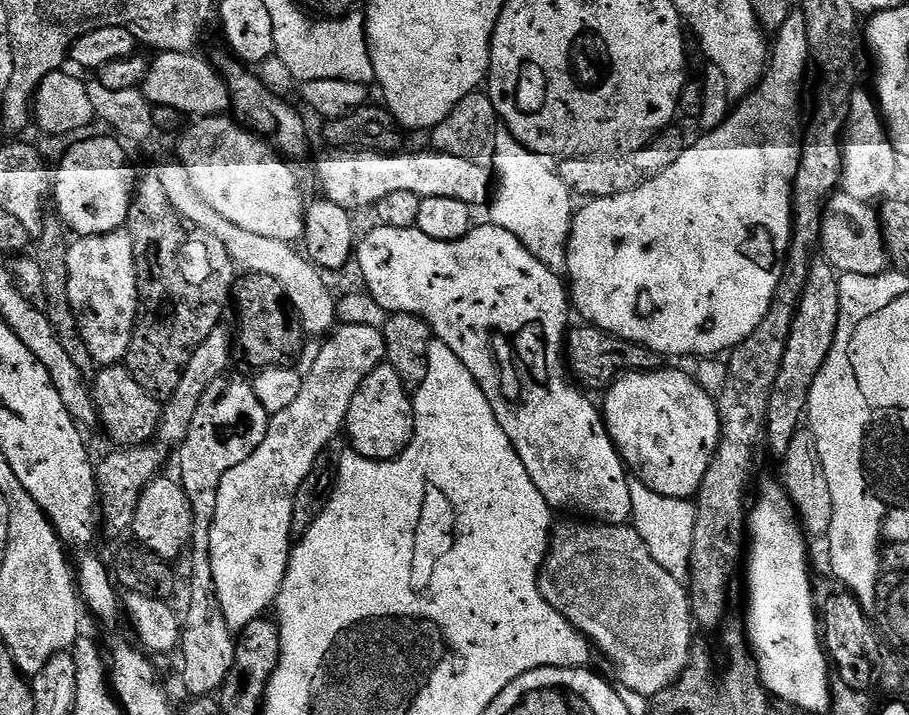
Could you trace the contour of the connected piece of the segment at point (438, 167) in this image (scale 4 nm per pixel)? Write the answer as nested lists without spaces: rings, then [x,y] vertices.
[[[344,150],[339,154],[332,154],[336,156],[320,164],[323,195],[349,210],[371,209],[372,205],[378,202],[378,198],[386,198],[386,194],[394,194],[398,190],[406,190],[406,194],[414,194],[421,198],[458,198],[458,202],[466,202],[470,206],[477,206],[476,204],[482,203],[484,199],[489,199],[490,172],[483,163],[459,160],[435,150],[400,151],[385,154],[380,150]]]

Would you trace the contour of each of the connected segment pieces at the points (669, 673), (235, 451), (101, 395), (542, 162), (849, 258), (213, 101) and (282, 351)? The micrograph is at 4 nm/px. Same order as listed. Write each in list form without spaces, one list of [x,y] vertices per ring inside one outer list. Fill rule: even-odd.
[[[572,522],[553,527],[550,547],[540,567],[542,598],[566,622],[570,622],[588,640],[597,653],[608,659],[623,687],[649,698],[659,697],[676,683],[690,663],[692,645],[692,606],[685,587],[652,560],[646,542],[628,524]]]
[[[247,379],[236,380],[233,384],[226,385],[221,392],[215,392],[194,414],[188,437],[178,448],[178,481],[184,488],[193,511],[211,512],[216,508],[216,491],[222,478],[230,470],[234,470],[234,466],[242,466],[242,462],[246,462],[246,458],[250,458],[250,454],[254,454],[254,450],[262,446],[262,438],[266,438],[270,419],[270,412],[264,409],[265,401],[254,394]]]
[[[104,366],[99,369],[96,381],[91,381],[90,391],[96,406],[99,427],[104,427],[104,432],[113,440],[113,445],[122,448],[137,448],[140,444],[149,443],[156,435],[156,429],[160,427],[160,413],[162,404],[157,397],[150,395],[134,378],[124,366]]]
[[[507,130],[497,131],[490,164],[495,179],[496,176],[500,179],[500,189],[497,192],[495,189],[491,201],[491,223],[514,234],[553,272],[563,273],[566,268],[567,237],[572,229],[574,197],[562,182],[559,171],[553,165],[551,168],[545,157],[531,152],[525,144],[514,139]]]
[[[841,190],[833,192],[824,206],[818,248],[821,253],[824,251],[824,256],[828,259],[827,267],[837,268],[832,270],[844,272],[845,277],[884,276],[884,267],[888,268],[890,264],[877,209],[871,203],[850,198],[850,195]]]
[[[162,52],[155,58],[156,61],[147,65],[142,79],[142,91],[150,105],[158,108],[173,108],[178,113],[189,118],[215,117],[224,114],[230,108],[229,85],[207,64],[199,60],[199,55],[190,52]]]
[[[244,274],[241,280],[234,284],[234,304],[236,300],[236,316],[240,319],[240,325],[234,328],[234,360],[235,363],[245,364],[252,370],[268,370],[264,368],[284,368],[295,365],[300,356],[301,348],[306,341],[306,333],[300,327],[297,317],[290,311],[286,303],[286,297],[282,286],[274,278],[269,276],[257,276]]]

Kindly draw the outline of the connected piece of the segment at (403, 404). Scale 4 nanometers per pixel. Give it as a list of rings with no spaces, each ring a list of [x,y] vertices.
[[[392,367],[375,368],[366,378],[366,382],[362,382],[362,386],[358,386],[358,394],[354,394],[354,398],[350,402],[346,436],[348,432],[348,440],[352,443],[351,451],[357,456],[366,457],[367,460],[394,460],[403,454],[404,449],[412,441],[415,429],[416,409],[410,392],[404,388],[402,380]]]

